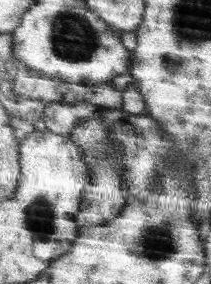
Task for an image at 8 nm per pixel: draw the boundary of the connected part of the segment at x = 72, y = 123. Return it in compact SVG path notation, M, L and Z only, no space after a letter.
M72 101L50 104L44 111L43 121L46 128L57 134L72 135L79 125L78 118L92 117L99 108L95 106L85 106Z

